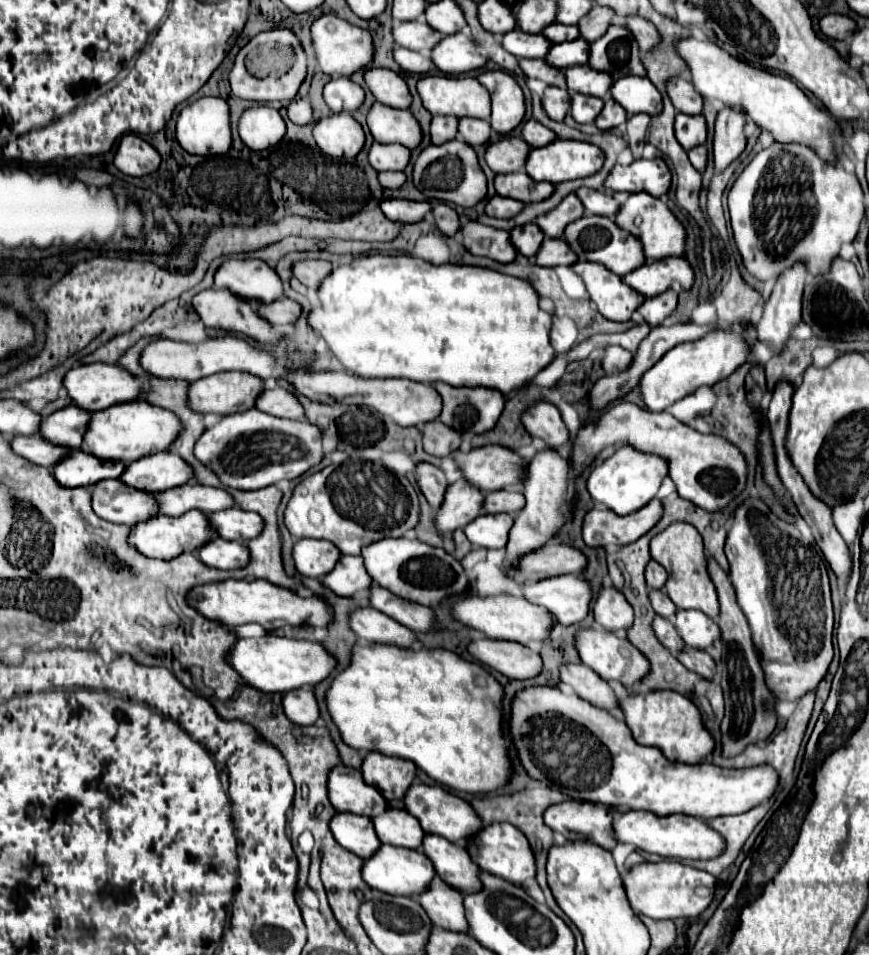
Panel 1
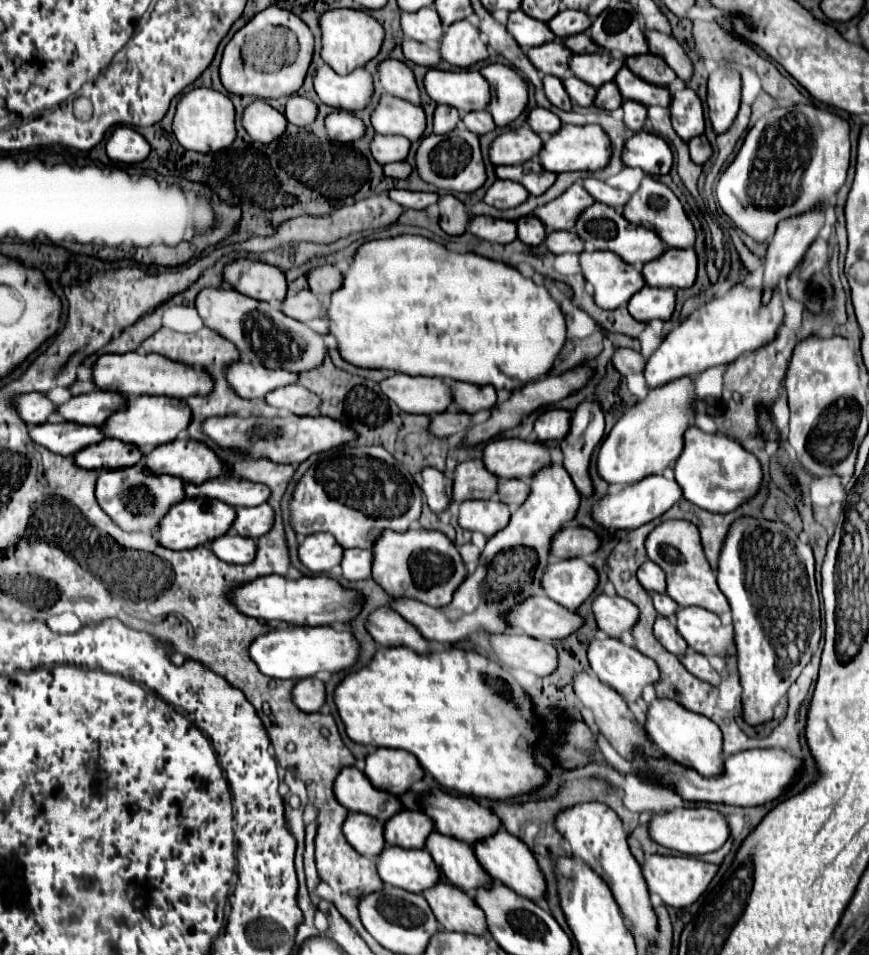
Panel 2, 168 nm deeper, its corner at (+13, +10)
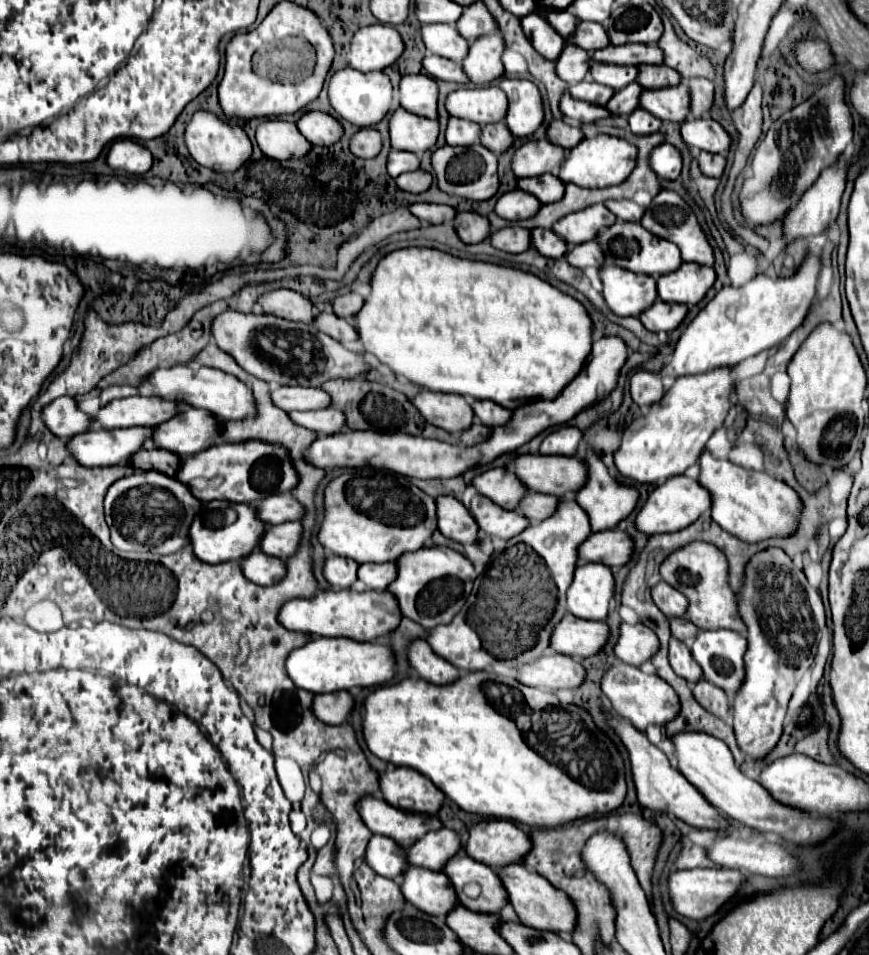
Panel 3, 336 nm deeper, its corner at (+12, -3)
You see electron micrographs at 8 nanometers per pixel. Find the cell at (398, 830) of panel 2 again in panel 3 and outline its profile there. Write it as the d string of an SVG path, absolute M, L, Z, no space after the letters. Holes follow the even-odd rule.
M436 829L418 837L408 849L406 857L410 865L418 865L430 871L440 871L444 863L460 851L460 837L452 829Z

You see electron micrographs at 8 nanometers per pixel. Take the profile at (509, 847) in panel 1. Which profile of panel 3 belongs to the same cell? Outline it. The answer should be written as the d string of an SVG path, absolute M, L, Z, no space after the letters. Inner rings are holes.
M510 863L506 867L496 869L498 877L502 879L504 889L508 891L508 901L512 903L514 911L518 913L520 921L534 929L554 931L554 933L570 933L576 925L576 911L572 901L560 889L552 887L542 875L528 871L522 863Z

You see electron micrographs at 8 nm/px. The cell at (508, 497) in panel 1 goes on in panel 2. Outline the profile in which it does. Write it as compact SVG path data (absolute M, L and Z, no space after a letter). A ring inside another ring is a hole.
M501 480L499 484L499 492L497 492L497 498L501 502L505 502L507 506L511 508L519 508L519 504L523 504L529 496L531 488L529 488L529 480Z

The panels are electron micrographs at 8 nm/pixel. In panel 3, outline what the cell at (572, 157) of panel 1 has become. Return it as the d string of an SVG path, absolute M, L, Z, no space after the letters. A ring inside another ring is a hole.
M598 135L598 137L584 137L574 149L570 149L560 165L558 179L562 183L574 183L580 187L612 187L622 183L630 171L634 169L636 161L636 147L624 139L612 135Z

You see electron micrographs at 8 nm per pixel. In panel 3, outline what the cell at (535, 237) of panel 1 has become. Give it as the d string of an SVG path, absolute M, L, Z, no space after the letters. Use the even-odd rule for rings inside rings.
M534 229L532 231L532 247L550 259L558 259L566 253L566 243L552 229Z

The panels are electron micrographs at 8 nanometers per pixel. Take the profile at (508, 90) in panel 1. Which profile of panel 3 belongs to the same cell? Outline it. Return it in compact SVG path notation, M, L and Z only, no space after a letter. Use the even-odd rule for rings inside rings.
M500 79L498 87L508 97L508 113L506 113L506 127L516 137L532 135L542 119L542 99L540 91L532 81L518 81L518 79Z

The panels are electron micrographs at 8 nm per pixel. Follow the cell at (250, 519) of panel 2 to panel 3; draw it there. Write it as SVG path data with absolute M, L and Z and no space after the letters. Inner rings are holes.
M298 521L270 525L264 531L264 535L260 537L258 549L266 555L272 555L272 557L278 557L278 559L288 559L290 555L296 553L300 531L302 531L302 527L300 527Z

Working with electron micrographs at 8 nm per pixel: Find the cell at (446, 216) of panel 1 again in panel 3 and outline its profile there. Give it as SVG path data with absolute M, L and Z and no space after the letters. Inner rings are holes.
M462 211L462 213L458 213L458 217L454 221L454 229L462 243L480 243L488 237L490 223L486 217L478 215L478 213Z

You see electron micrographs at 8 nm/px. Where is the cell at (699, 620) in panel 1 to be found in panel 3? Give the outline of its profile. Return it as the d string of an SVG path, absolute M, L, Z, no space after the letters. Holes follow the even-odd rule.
M698 631L692 647L694 661L702 667L704 679L724 691L738 691L744 677L744 651L746 637L728 631Z

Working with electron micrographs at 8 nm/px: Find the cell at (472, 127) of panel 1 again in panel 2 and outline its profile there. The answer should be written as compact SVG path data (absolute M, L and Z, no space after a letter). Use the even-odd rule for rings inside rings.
M479 110L479 112L467 112L461 116L461 122L477 136L487 134L491 130L495 130L495 122L493 116L487 110Z

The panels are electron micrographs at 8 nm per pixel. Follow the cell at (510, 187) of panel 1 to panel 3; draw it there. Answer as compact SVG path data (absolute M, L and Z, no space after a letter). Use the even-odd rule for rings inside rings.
M544 173L540 177L518 179L518 189L534 195L542 205L556 203L564 197L564 183L558 181L558 177L554 177L552 173Z

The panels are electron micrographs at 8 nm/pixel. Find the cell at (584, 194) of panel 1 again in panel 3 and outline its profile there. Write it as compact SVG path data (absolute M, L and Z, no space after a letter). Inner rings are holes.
M604 201L604 205L622 221L640 221L642 219L642 213L644 213L644 207L636 205L634 201Z

